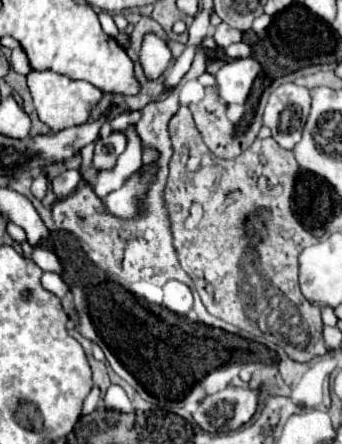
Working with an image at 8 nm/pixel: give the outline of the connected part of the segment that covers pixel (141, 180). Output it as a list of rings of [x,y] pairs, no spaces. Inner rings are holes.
[[[152,146],[142,150],[142,166],[114,192],[110,192],[106,198],[102,198],[104,210],[120,220],[136,220],[142,218],[146,208],[146,194],[150,190],[150,184],[156,178],[156,162],[160,158],[160,152]]]

